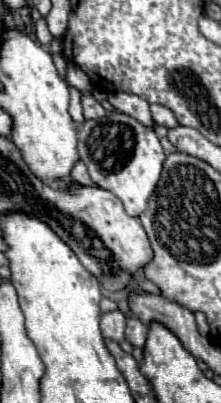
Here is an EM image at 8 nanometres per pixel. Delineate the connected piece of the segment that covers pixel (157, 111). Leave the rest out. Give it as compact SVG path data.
M150 105L150 111L152 111L152 119L154 119L158 125L164 125L164 127L168 127L168 129L174 127L174 125L178 125L174 113L172 113L168 107L164 107L164 105Z

